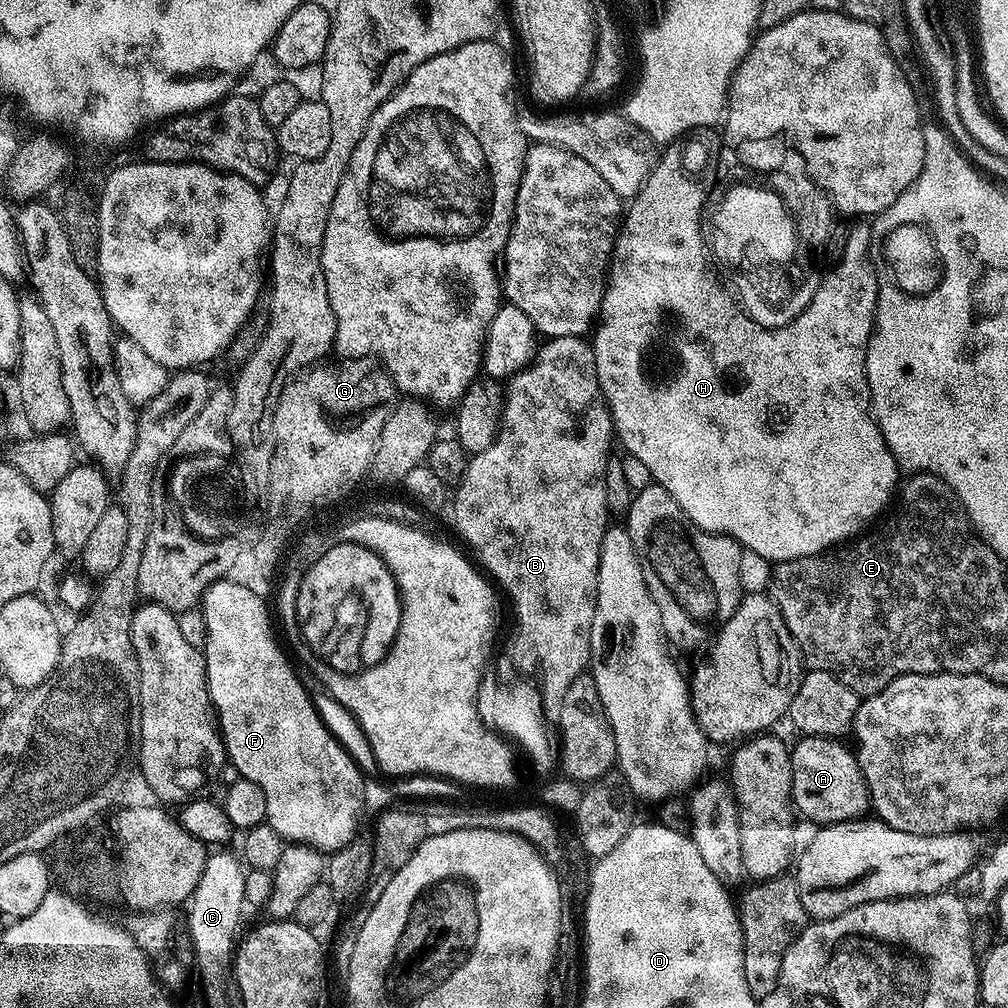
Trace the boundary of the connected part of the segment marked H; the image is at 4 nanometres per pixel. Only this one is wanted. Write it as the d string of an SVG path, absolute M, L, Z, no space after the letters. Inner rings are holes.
M715 127L698 128L686 136L681 136L679 140L672 141L659 153L648 180L641 186L640 193L632 197L627 205L626 215L616 238L616 246L612 250L608 282L604 285L600 315L590 343L594 350L594 362L598 366L600 389L604 401L612 411L615 435L619 443L620 440L624 443L623 451L645 464L653 481L661 484L671 494L674 502L678 502L680 510L703 532L718 532L730 536L739 542L741 549L762 554L762 558L769 562L793 560L829 551L859 537L869 527L867 524L891 500L893 503L894 493L902 476L896 463L896 455L888 449L888 443L880 433L876 417L872 414L872 395L866 378L866 350L868 339L874 331L876 303L882 287L876 275L876 268L872 264L874 232L871 232L864 222L851 225L847 229L843 253L832 269L837 268L825 280L823 277L819 281L810 304L789 324L761 331L760 326L756 328L756 324L744 320L744 316L739 313L741 305L732 296L733 301L728 297L727 290L716 281L717 273L712 268L713 273L708 269L710 256L706 251L702 217L711 197L712 185L718 180L716 171L720 168L720 140L722 141L721 133Z

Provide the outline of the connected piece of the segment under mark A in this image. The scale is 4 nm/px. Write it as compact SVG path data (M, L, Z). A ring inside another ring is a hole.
M801 735L799 739L790 748L792 804L795 811L813 820L816 826L861 819L869 811L870 801L864 775L856 761L856 752L831 736Z

